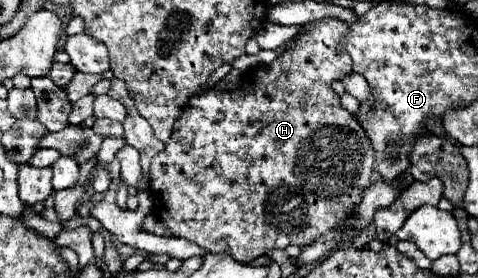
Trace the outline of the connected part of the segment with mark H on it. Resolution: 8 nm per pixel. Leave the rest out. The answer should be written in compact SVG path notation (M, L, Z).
M323 18L311 26L303 36L291 42L291 46L269 66L259 66L253 70L253 80L246 77L242 86L230 90L234 92L221 92L221 90L207 90L197 96L191 96L189 106L181 110L181 116L177 118L177 124L173 126L173 136L163 152L159 152L151 162L151 200L153 200L153 214L165 222L169 230L173 230L173 236L181 236L187 240L193 240L201 248L211 250L213 254L229 252L237 262L251 262L257 256L263 256L267 250L273 248L285 248L289 244L311 244L317 236L323 236L325 232L333 230L337 222L345 220L351 210L361 202L361 192L369 186L371 180L371 166L373 166L373 152L369 152L369 140L365 140L365 132L361 132L361 126L357 120L353 120L353 114L341 108L339 96L333 92L331 82L341 80L341 76L351 74L351 60L349 56L337 52L337 44L341 42L341 36L349 30L347 22L341 22L337 18Z

